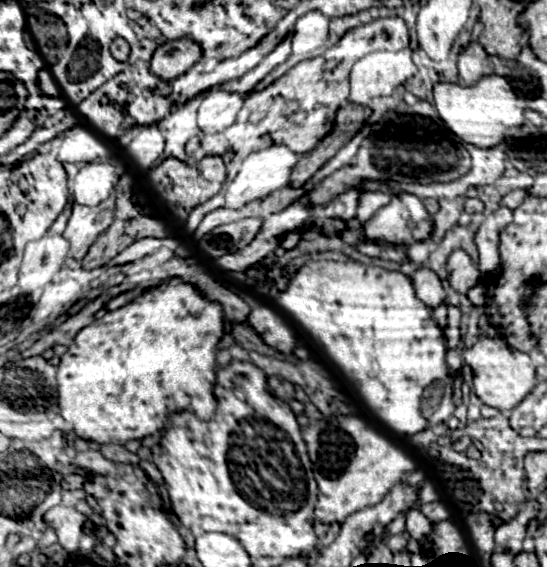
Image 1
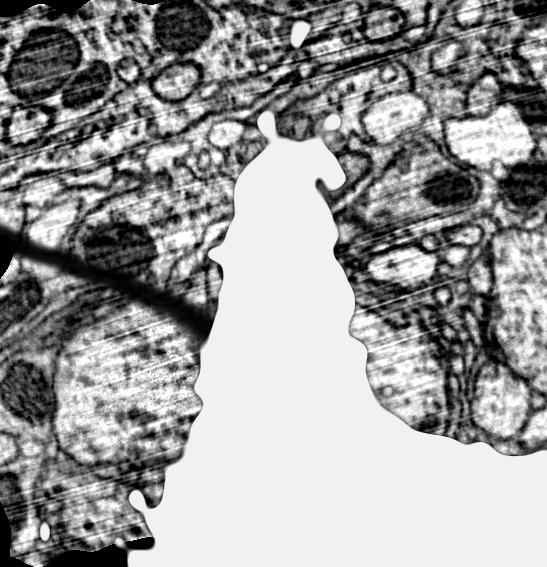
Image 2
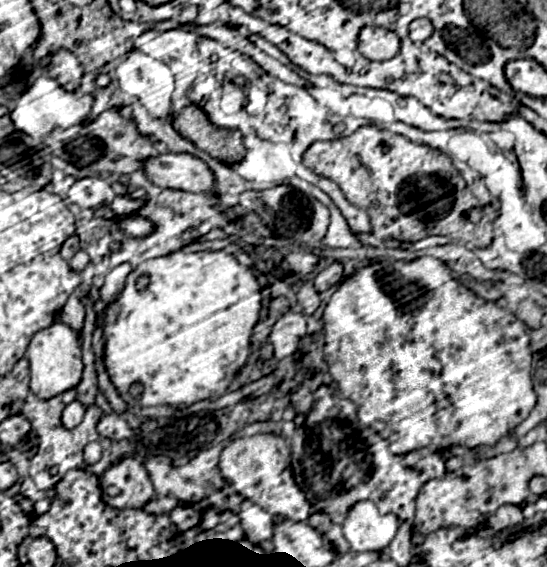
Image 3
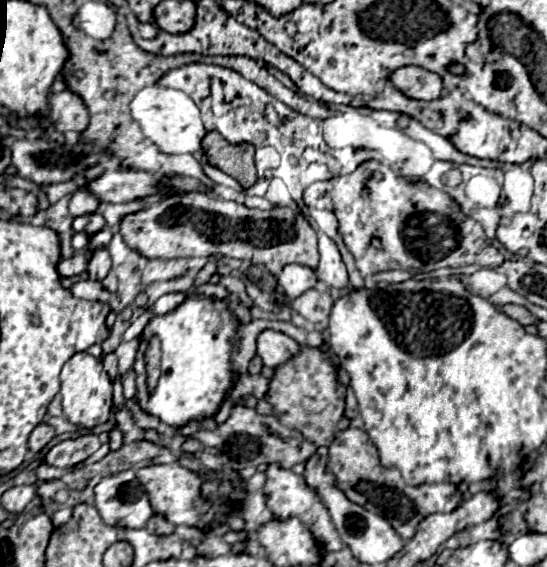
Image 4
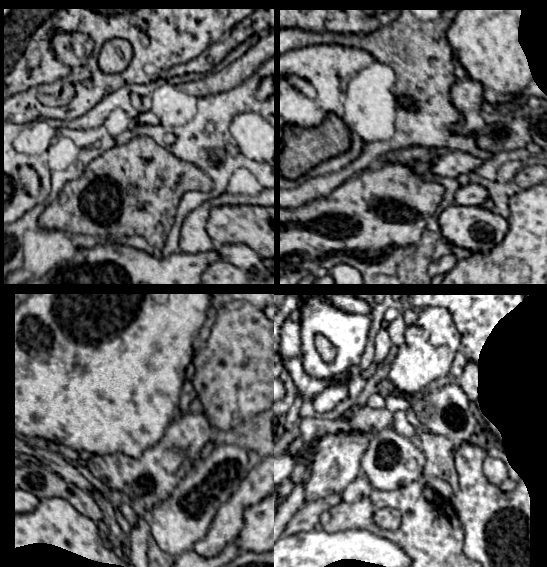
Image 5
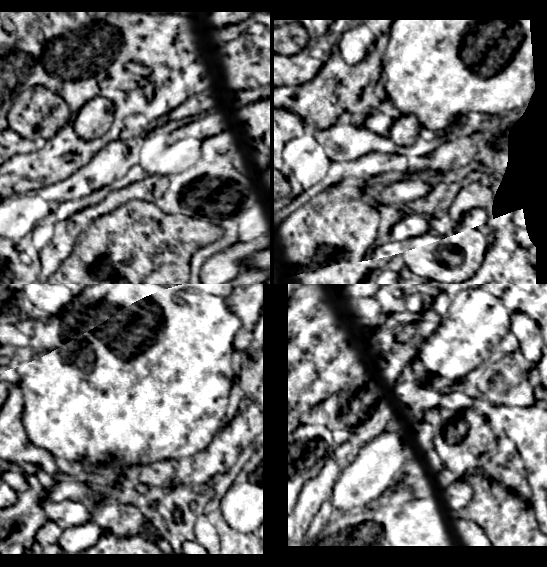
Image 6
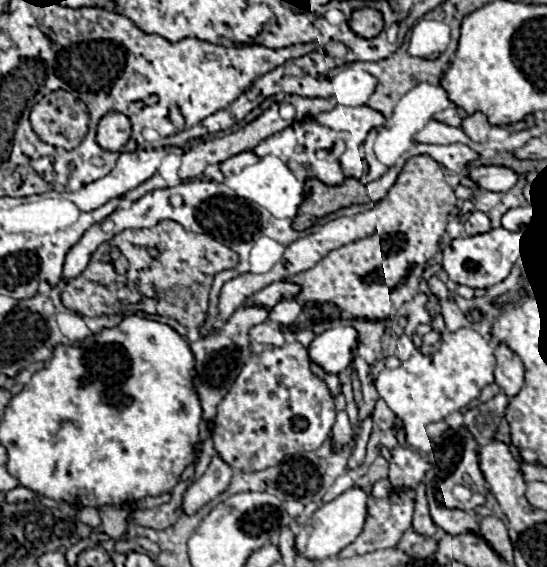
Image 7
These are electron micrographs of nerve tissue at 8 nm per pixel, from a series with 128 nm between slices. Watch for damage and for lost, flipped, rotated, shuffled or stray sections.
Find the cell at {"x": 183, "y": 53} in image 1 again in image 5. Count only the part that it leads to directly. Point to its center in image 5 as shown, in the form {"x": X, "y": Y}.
{"x": 115, "y": 57}

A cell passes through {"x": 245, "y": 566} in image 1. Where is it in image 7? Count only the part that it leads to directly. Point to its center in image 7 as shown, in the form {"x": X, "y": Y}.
{"x": 247, "y": 521}

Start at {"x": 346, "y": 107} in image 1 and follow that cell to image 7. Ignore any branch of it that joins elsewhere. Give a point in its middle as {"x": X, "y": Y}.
{"x": 320, "y": 201}

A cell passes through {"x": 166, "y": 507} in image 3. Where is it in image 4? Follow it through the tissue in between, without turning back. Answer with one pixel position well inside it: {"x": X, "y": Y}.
{"x": 158, "y": 525}

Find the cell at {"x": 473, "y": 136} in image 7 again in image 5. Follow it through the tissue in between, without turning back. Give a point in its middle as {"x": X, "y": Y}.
{"x": 466, "y": 96}

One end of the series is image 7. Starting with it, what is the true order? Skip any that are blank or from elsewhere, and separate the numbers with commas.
7, 6, 5, 4, 3, 2, 1

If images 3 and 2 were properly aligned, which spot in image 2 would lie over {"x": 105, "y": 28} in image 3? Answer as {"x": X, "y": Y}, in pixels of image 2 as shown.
{"x": 439, "y": 62}

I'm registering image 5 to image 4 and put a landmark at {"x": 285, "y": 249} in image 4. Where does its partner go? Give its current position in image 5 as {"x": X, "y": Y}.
{"x": 238, "y": 230}

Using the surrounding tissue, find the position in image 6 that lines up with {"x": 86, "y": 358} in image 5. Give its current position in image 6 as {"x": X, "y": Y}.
{"x": 136, "y": 369}

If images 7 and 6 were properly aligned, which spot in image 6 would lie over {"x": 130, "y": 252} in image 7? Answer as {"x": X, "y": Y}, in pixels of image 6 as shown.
{"x": 111, "y": 244}

